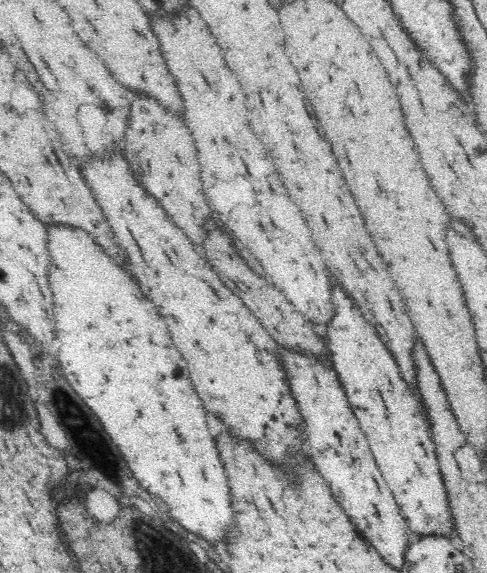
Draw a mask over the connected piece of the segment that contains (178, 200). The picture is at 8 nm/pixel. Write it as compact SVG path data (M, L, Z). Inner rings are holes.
M137 95L131 107L129 129L125 135L125 157L135 173L135 179L137 181L141 179L141 187L161 203L171 221L177 227L181 227L195 245L203 245L207 239L203 219L195 217L189 205L207 205L207 201L201 189L197 151L189 129L185 129L185 121L165 111L155 99ZM145 157L159 157L159 159L151 159L149 163Z

